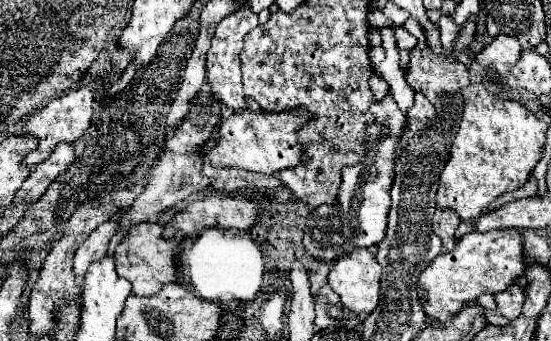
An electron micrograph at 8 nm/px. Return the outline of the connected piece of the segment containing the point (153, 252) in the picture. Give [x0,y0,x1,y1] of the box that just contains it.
[115,223,179,295]

